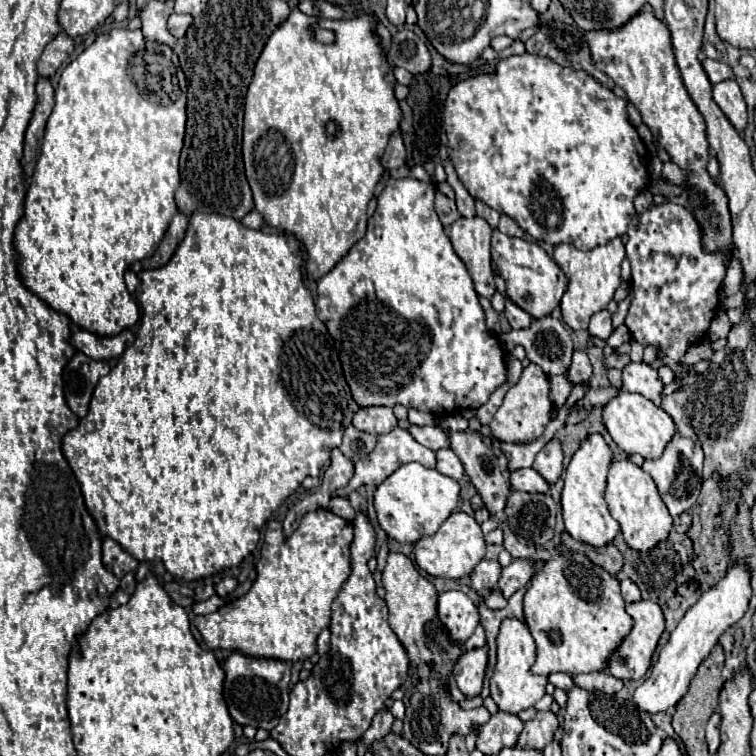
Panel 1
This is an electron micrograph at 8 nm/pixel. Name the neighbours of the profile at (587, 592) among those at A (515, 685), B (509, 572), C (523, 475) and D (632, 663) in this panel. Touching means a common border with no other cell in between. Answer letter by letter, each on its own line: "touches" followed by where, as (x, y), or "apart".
A: touches (536, 651)
B: touches (533, 575)
C: apart
D: touches (624, 637)

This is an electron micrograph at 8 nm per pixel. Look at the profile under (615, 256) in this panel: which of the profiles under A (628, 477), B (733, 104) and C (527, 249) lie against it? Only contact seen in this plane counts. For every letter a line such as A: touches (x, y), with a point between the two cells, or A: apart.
A: apart
B: apart
C: touches (565, 277)

